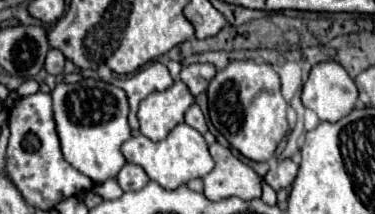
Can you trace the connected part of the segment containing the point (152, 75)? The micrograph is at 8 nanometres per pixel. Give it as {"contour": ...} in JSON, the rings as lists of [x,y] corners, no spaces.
{"contour":[[[151,62],[147,66],[143,66],[139,72],[135,72],[129,78],[119,80],[119,88],[123,88],[127,92],[129,98],[129,106],[131,106],[131,114],[129,114],[129,124],[133,128],[133,132],[137,132],[137,106],[143,98],[147,98],[151,92],[161,92],[167,90],[175,80],[171,78],[169,70],[165,64],[161,62]]]}

